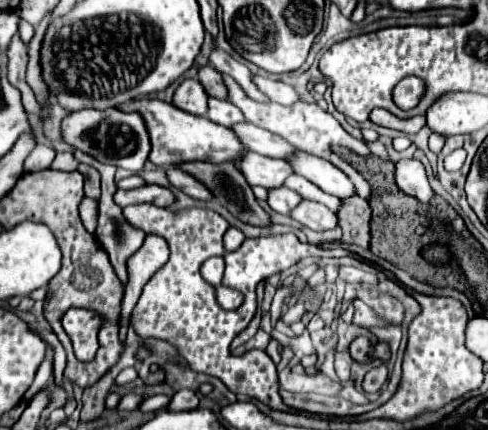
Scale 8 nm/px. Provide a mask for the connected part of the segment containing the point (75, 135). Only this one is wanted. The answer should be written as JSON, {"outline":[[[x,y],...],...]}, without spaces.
{"outline":[[[81,109],[71,115],[67,115],[61,123],[63,137],[67,143],[71,143],[75,149],[81,149],[89,155],[93,155],[101,163],[109,163],[121,169],[127,169],[135,175],[139,175],[145,167],[145,161],[151,151],[149,133],[145,127],[145,121],[135,111],[125,113],[119,109]]]}

